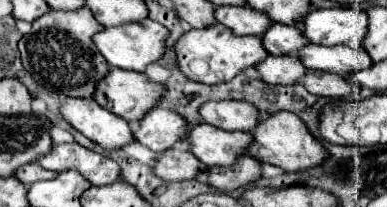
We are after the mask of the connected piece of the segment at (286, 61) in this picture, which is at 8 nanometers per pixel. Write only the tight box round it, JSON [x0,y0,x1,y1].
[257,54,307,84]

